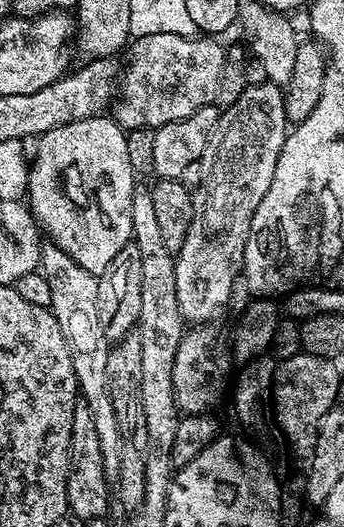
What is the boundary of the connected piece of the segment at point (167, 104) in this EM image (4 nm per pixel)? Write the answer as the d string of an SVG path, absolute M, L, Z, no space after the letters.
M154 34L135 38L127 50L128 62L122 65L124 90L120 93L120 102L116 105L114 120L121 129L161 129L166 123L186 119L202 107L213 104L218 95L218 79L222 79L222 63L225 46L219 45L212 35L183 37L176 34Z

